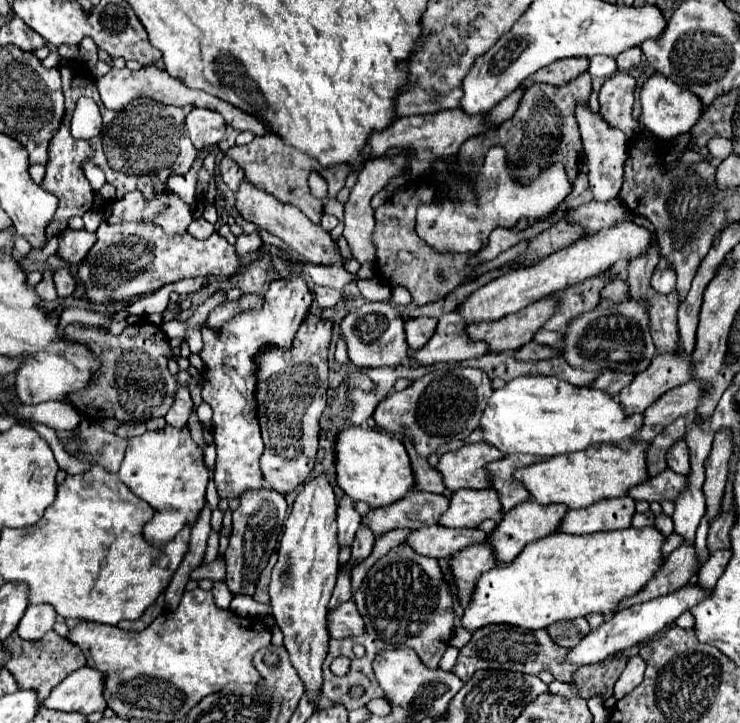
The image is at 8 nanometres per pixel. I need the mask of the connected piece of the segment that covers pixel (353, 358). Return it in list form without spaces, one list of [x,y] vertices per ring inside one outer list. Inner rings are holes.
[[[366,302],[358,310],[352,310],[340,322],[340,336],[346,340],[348,360],[356,368],[374,366],[398,366],[408,360],[408,344],[404,334],[404,318],[388,302]]]

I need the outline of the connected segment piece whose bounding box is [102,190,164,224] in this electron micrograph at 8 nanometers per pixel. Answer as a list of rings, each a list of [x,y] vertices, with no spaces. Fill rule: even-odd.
[[[128,192],[122,200],[112,200],[104,206],[104,218],[110,224],[122,224],[122,222],[130,222],[130,220],[152,220],[152,210],[160,210],[164,206],[162,198],[160,200],[152,200],[152,202],[144,202],[142,194],[136,192]]]

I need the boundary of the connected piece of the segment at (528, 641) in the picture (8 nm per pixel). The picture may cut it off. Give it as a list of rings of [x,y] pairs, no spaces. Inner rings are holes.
[[[496,624],[496,626],[484,626],[472,634],[470,642],[460,650],[458,662],[452,672],[466,682],[476,670],[512,670],[522,674],[538,674],[540,670],[548,670],[552,672],[556,680],[568,682],[576,666],[562,664],[560,660],[564,654],[566,654],[566,648],[554,644],[546,630],[530,632],[530,630],[520,630],[508,624]]]

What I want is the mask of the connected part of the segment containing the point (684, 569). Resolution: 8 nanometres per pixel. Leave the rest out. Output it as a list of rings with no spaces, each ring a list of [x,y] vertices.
[[[682,544],[666,558],[666,564],[662,564],[662,568],[658,568],[658,572],[654,574],[654,580],[650,580],[650,584],[646,584],[646,588],[642,588],[642,594],[638,594],[630,600],[622,600],[618,610],[646,602],[646,600],[654,600],[654,598],[670,594],[670,592],[676,592],[678,588],[688,584],[688,580],[692,578],[692,574],[696,570],[698,568],[696,568],[694,546]]]

